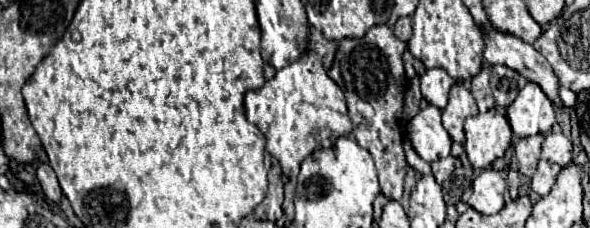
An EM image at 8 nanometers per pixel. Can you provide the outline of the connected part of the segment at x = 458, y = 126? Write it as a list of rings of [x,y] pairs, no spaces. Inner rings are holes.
[[[454,84],[450,88],[448,106],[442,110],[442,124],[448,130],[450,138],[458,144],[464,144],[464,120],[478,114],[478,106],[464,84]]]

